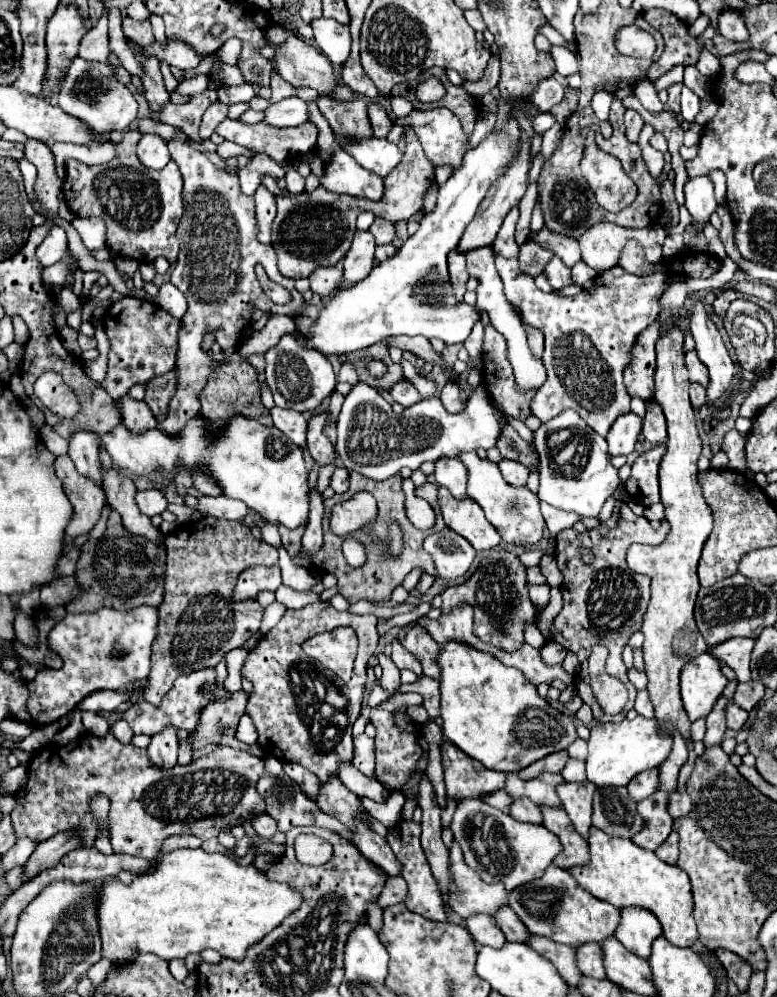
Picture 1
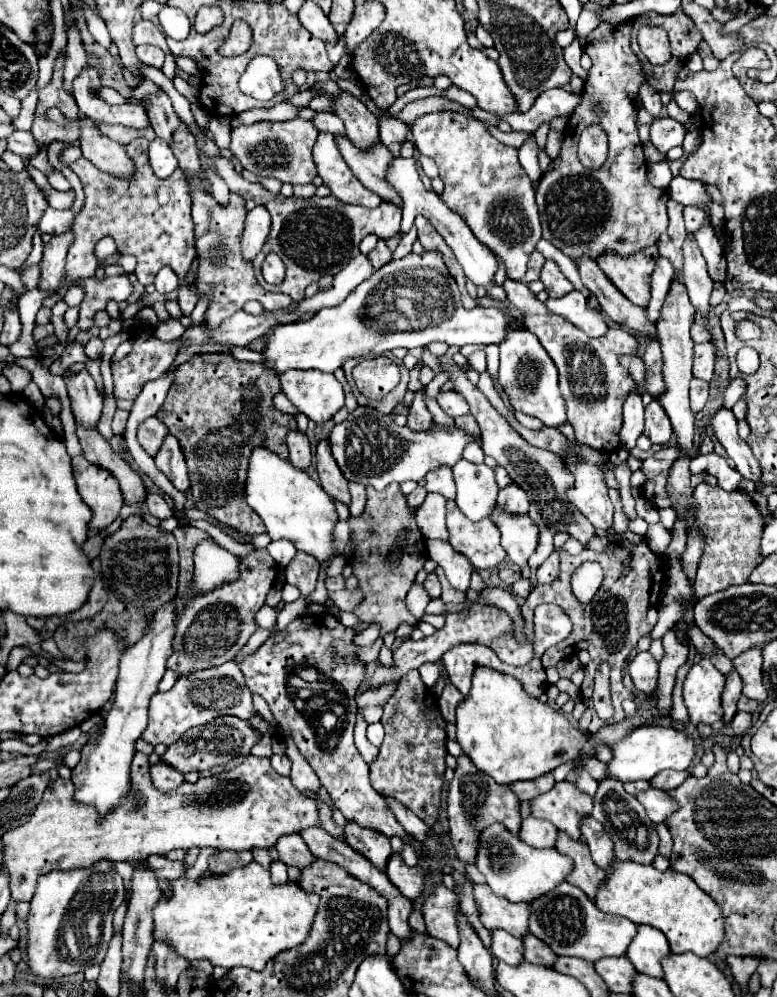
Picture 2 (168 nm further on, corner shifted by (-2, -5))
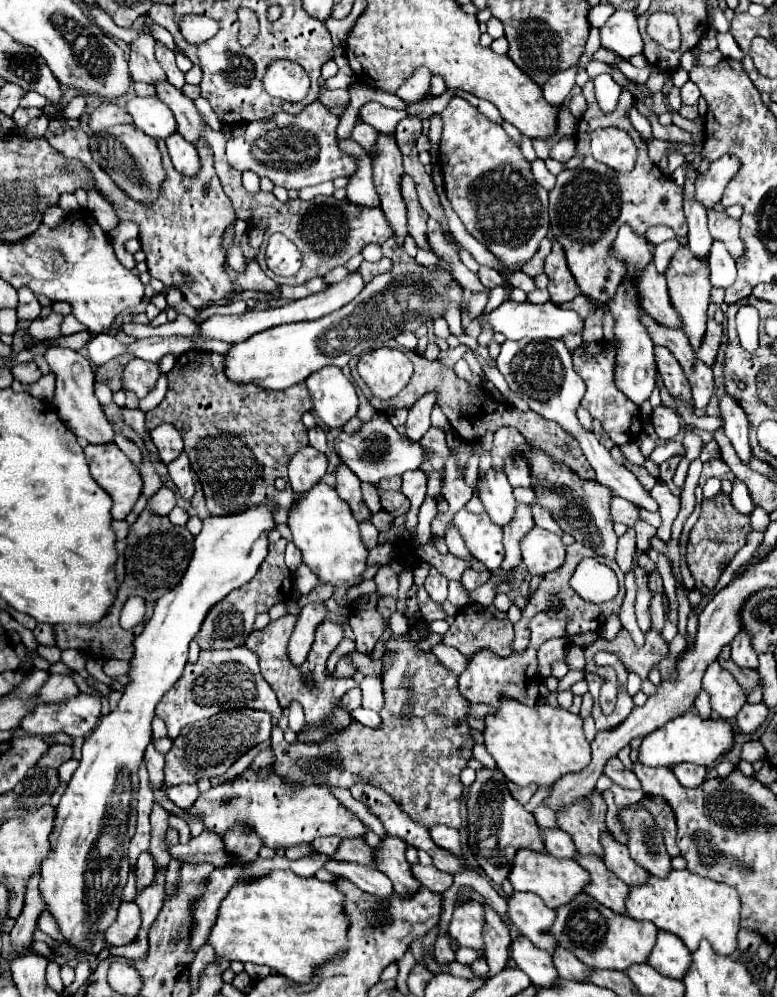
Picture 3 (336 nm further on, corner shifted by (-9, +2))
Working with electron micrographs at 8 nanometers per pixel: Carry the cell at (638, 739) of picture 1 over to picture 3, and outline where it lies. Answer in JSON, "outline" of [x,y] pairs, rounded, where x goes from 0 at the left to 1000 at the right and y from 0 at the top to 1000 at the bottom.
{"outline":[[[892,713],[866,721],[864,725],[843,731],[840,735],[830,737],[822,749],[822,765],[833,769],[866,769],[871,765],[894,765],[894,767],[918,767],[931,755],[943,749],[943,731],[931,721],[902,721]]]}

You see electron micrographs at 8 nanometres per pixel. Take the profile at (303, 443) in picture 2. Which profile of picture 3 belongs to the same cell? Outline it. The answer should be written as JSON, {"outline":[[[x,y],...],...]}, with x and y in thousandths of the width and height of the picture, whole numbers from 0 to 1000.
{"outline":[[[395,446],[380,454],[372,462],[372,482],[380,494],[390,494],[403,488],[403,484],[413,482],[421,472],[421,458],[418,454],[408,452],[405,448]]]}

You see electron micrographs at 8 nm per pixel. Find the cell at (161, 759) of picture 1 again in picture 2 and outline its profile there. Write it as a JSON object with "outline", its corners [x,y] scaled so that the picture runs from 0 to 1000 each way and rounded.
{"outline":[[[203,764],[201,768],[196,768],[193,778],[196,778],[196,786],[206,794],[221,794],[221,792],[227,792],[227,788],[232,788],[237,784],[237,778],[229,776],[224,770],[214,768],[211,764]]]}

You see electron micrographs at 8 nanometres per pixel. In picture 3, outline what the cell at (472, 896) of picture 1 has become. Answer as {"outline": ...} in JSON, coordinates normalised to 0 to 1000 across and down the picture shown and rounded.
{"outline":[[[660,894],[653,900],[653,924],[676,938],[689,950],[704,952],[709,956],[709,950],[714,950],[714,942],[707,936],[707,930],[714,922],[714,912],[701,910],[699,902],[683,896],[668,896]]]}

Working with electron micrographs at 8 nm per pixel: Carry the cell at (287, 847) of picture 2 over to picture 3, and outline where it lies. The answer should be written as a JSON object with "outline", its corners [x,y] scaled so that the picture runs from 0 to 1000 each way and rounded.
{"outline":[[[421,862],[421,866],[416,870],[423,876],[431,876],[436,880],[444,880],[444,882],[454,884],[462,892],[467,892],[467,894],[472,894],[477,898],[488,898],[493,902],[503,902],[503,896],[506,896],[503,884],[498,882],[498,878],[493,878],[488,872],[483,872],[477,868]]]}

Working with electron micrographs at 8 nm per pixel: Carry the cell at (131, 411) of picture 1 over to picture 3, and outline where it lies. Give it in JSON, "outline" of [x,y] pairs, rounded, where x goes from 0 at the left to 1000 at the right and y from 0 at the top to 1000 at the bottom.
{"outline":[[[207,424],[192,436],[194,436],[199,448],[205,450],[210,464],[220,464],[220,460],[225,460],[225,456],[230,456],[236,452],[236,440],[220,424]]]}

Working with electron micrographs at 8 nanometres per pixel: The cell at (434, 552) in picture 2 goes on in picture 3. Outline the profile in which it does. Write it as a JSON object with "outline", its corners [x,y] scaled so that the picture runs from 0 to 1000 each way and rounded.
{"outline":[[[598,571],[596,573],[596,579],[593,579],[593,585],[601,593],[609,593],[614,589],[619,589],[624,583],[629,581],[627,575],[616,575],[616,573],[609,573],[609,571]]]}

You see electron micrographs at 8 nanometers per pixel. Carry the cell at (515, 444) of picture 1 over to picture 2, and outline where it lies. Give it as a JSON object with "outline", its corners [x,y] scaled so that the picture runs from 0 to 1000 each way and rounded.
{"outline":[[[578,347],[571,357],[566,357],[566,365],[569,365],[569,369],[574,369],[579,373],[579,381],[584,381],[587,393],[602,401],[605,415],[618,425],[623,455],[633,457],[641,463],[641,467],[651,469],[651,473],[656,475],[662,485],[669,487],[680,495],[680,502],[682,502],[680,518],[698,532],[695,548],[692,548],[690,556],[682,560],[682,570],[692,570],[708,558],[710,538],[718,532],[726,532],[734,538],[741,538],[741,542],[749,548],[754,548],[767,538],[767,530],[757,524],[757,520],[752,520],[752,516],[746,516],[739,508],[734,508],[734,504],[728,499],[728,491],[731,491],[731,487],[736,487],[736,475],[731,475],[731,467],[726,467],[726,461],[721,457],[680,445],[664,431],[659,431],[659,427],[651,423],[651,419],[631,407],[625,397],[610,385],[605,385],[600,375],[582,363],[583,356],[591,352],[592,349],[588,347]]]}

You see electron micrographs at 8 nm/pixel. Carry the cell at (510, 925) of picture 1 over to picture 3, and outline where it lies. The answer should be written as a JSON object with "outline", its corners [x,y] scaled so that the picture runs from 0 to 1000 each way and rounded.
{"outline":[[[714,950],[712,954],[712,968],[719,976],[722,982],[745,982],[753,984],[755,982],[755,974],[761,974],[755,968],[745,966],[745,962],[740,962],[740,958],[735,958],[735,954],[725,952],[725,950]]]}

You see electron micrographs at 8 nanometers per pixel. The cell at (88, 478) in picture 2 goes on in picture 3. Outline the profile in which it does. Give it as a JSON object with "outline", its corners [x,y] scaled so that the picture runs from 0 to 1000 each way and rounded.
{"outline":[[[112,446],[109,458],[120,480],[145,501],[145,521],[161,521],[181,496],[184,482],[151,446]]]}

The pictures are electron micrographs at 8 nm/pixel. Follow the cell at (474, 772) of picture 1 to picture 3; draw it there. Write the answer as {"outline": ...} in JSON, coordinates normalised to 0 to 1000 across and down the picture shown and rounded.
{"outline":[[[614,771],[614,781],[609,783],[601,795],[601,838],[601,846],[616,870],[640,888],[645,888],[645,884],[653,882],[658,862],[663,860],[663,854],[668,850],[699,854],[694,829],[686,815],[676,813],[673,807],[660,801],[660,797],[653,791],[653,783],[642,771]]]}

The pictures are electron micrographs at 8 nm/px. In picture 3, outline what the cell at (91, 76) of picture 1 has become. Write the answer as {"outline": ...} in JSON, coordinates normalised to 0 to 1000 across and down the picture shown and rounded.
{"outline":[[[171,97],[169,101],[163,101],[163,113],[171,117],[174,125],[192,137],[215,139],[215,135],[228,131],[220,109],[202,97]]]}

